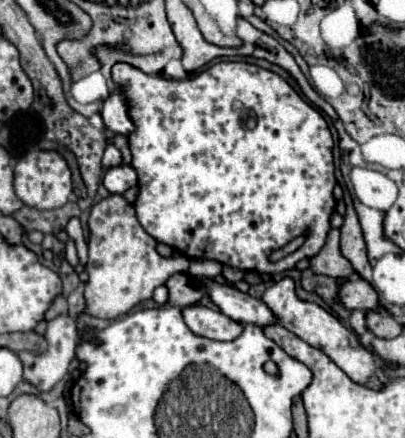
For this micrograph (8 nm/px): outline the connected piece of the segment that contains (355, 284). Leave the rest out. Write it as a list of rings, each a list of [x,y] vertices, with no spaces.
[[[364,279],[346,281],[342,285],[342,289],[340,289],[340,299],[342,299],[344,307],[350,309],[350,311],[354,311],[354,309],[378,311],[380,309],[376,289],[368,281],[364,281]]]

